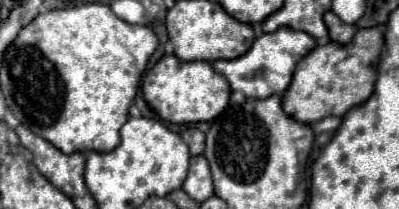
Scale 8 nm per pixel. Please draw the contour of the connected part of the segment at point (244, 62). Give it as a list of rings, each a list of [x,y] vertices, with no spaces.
[[[282,27],[280,31],[274,33],[264,33],[260,35],[254,45],[250,47],[250,51],[246,55],[242,55],[240,59],[232,59],[232,61],[214,61],[212,67],[224,75],[232,87],[232,91],[240,91],[246,97],[270,97],[274,93],[282,93],[286,91],[286,87],[292,81],[292,73],[296,63],[308,55],[312,49],[316,47],[316,41],[302,31],[292,31],[288,27]]]

